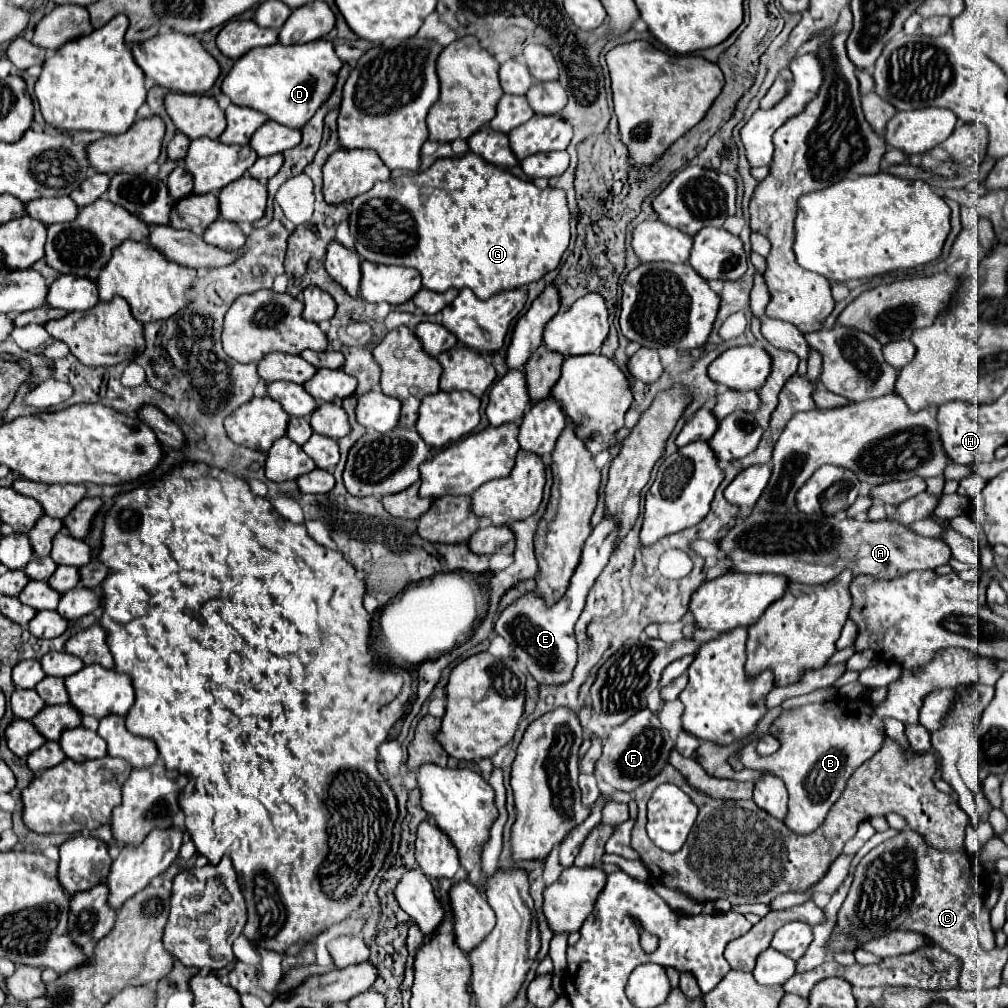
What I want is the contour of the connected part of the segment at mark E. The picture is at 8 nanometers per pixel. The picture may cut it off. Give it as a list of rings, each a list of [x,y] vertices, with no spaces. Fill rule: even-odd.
[[[604,518],[588,536],[580,562],[576,566],[576,574],[572,574],[572,582],[568,582],[568,590],[564,598],[548,606],[544,598],[540,598],[538,590],[530,590],[518,596],[510,606],[506,606],[498,620],[496,632],[514,648],[514,654],[520,662],[524,662],[528,674],[536,678],[538,684],[562,684],[572,676],[572,668],[576,666],[576,640],[574,640],[574,624],[584,608],[586,596],[592,590],[596,576],[608,564],[610,554],[614,552],[618,524],[614,520]]]

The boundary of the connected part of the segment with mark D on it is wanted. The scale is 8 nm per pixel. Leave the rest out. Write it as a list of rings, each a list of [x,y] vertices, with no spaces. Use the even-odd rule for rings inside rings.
[[[320,38],[300,46],[284,46],[276,42],[266,48],[254,48],[236,60],[222,82],[222,92],[232,104],[258,110],[266,114],[268,120],[288,128],[302,128],[332,94],[340,68],[342,62],[330,40]]]

